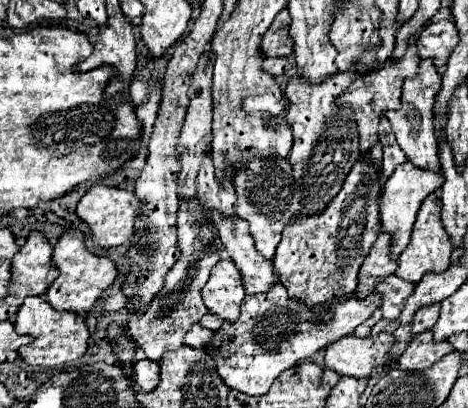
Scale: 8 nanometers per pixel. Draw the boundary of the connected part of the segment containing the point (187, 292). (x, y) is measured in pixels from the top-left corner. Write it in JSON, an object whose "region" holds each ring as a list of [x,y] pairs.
{"region":[[[193,203],[181,205],[179,219],[177,219],[181,257],[167,273],[165,285],[153,297],[153,301],[147,305],[147,309],[143,313],[135,313],[127,323],[129,335],[133,337],[135,345],[151,361],[159,361],[163,357],[163,353],[169,349],[179,349],[183,345],[183,337],[191,329],[191,325],[199,323],[201,317],[207,313],[207,307],[201,301],[201,289],[209,279],[211,267],[221,257],[219,257],[219,251],[213,247],[213,225],[205,221],[205,211],[201,211],[197,207],[199,205],[193,205]]]}

